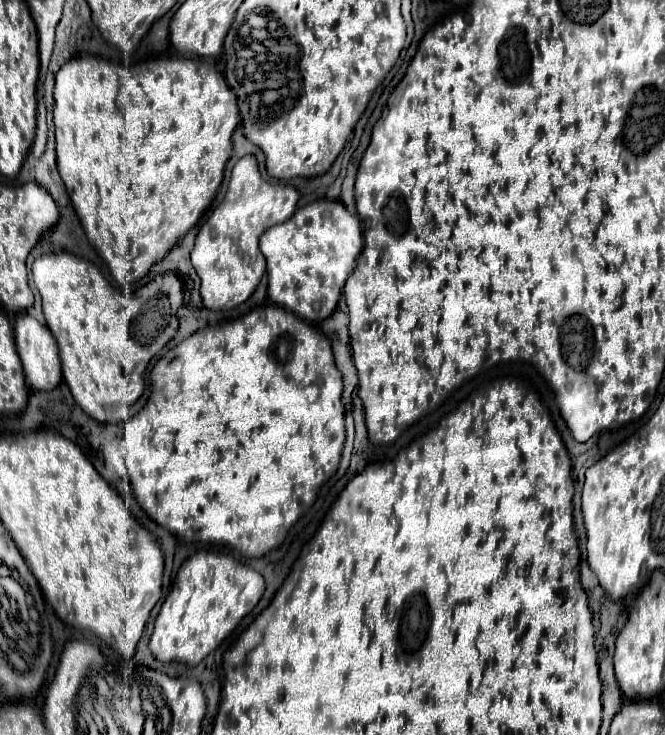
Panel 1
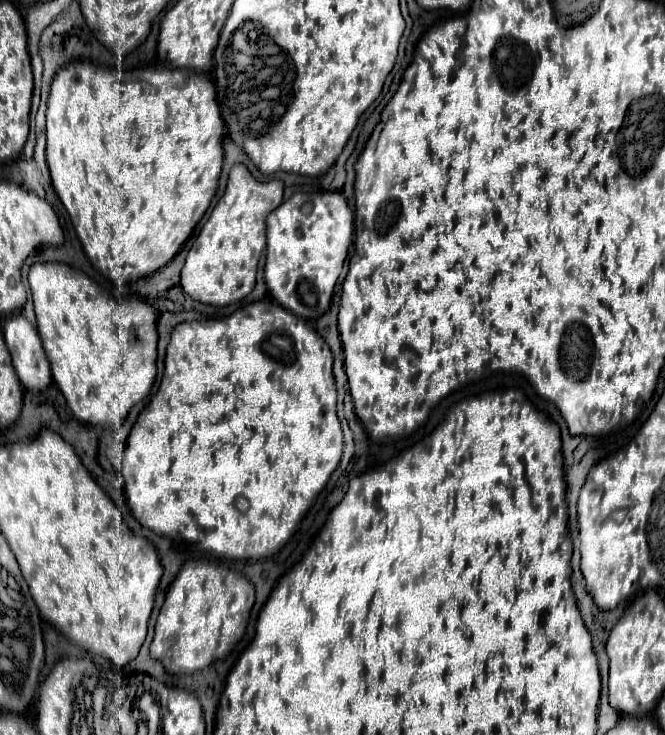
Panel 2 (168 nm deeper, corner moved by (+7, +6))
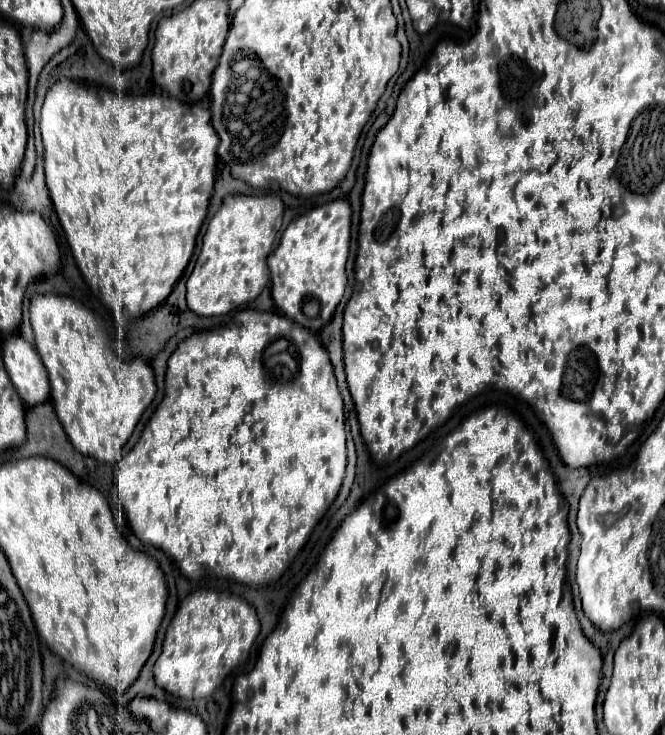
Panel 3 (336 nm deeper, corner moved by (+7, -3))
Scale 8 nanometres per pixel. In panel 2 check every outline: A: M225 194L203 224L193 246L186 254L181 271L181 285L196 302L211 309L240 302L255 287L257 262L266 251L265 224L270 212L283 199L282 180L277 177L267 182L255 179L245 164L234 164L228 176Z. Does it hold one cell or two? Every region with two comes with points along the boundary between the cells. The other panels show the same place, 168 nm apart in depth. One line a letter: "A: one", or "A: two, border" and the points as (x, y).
A: one

